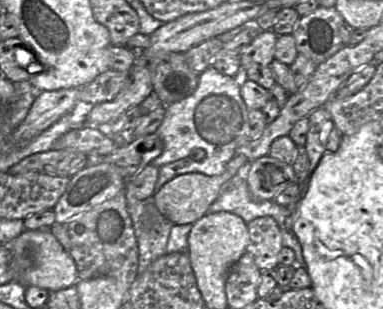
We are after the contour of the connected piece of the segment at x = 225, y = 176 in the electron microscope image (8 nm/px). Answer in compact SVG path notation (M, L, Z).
M236 153L221 175L208 176L193 172L176 176L156 191L152 200L160 213L172 224L194 224L208 213L210 205L217 199L223 186L247 163L248 159L244 154Z

